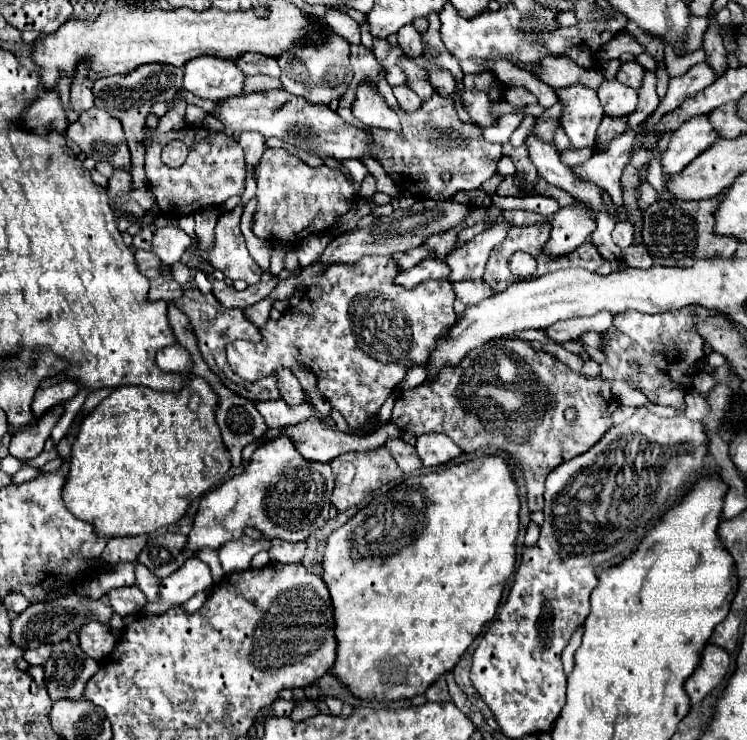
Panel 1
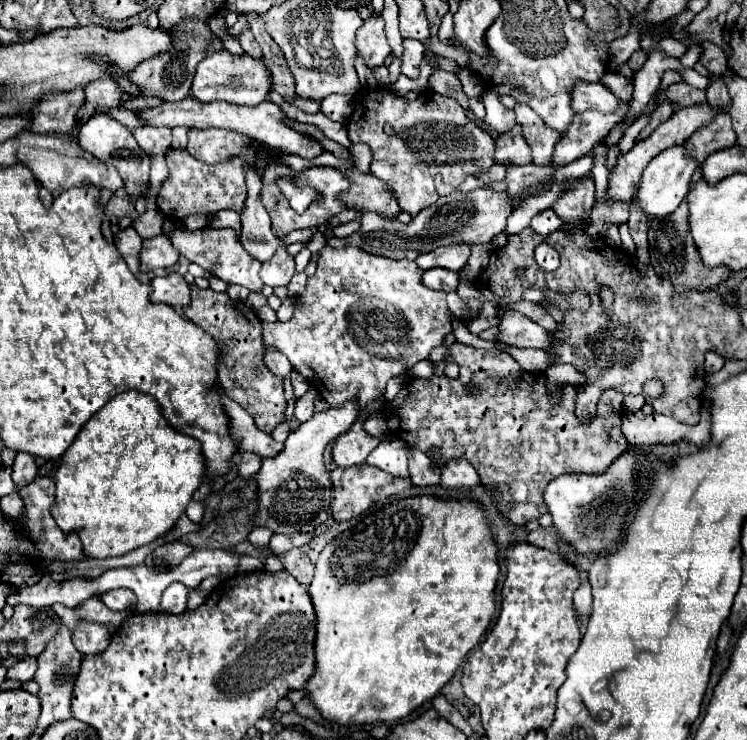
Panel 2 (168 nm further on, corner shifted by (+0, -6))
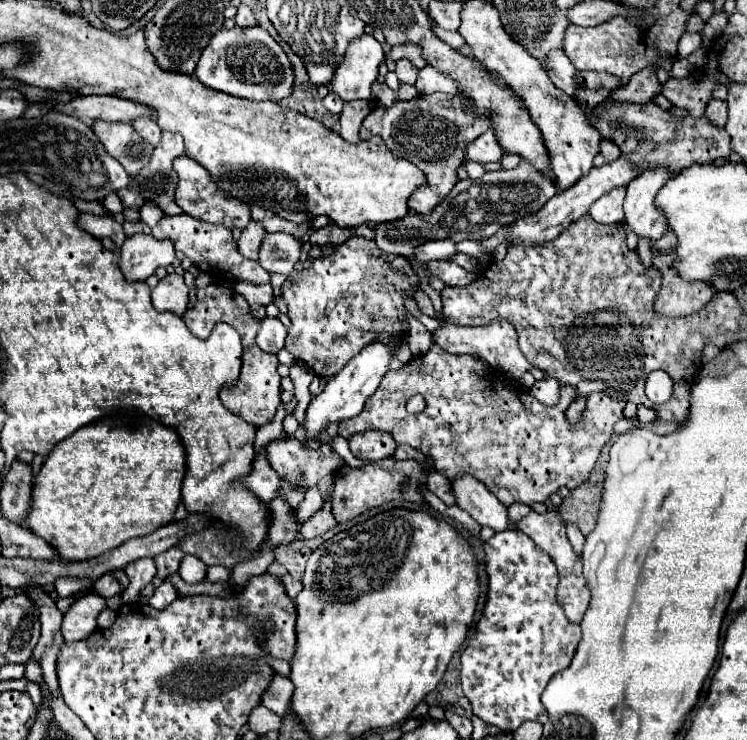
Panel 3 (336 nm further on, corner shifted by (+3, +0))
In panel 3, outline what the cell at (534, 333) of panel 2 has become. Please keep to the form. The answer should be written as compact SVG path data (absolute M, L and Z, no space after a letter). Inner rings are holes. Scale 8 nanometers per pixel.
M495 320L483 328L469 328L469 326L455 326L455 324L441 324L433 332L433 342L439 344L449 354L479 354L487 360L487 364L495 370L501 370L513 378L521 378L521 374L530 372L531 365L527 362L519 349L518 334L507 320Z

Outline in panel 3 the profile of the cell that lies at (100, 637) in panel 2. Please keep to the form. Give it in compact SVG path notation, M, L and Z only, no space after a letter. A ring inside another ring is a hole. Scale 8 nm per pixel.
M85 594L85 596L81 596L69 608L69 612L63 616L61 634L63 634L65 642L83 640L83 638L91 636L93 630L97 628L97 614L103 608L107 608L103 596L99 596L99 594Z

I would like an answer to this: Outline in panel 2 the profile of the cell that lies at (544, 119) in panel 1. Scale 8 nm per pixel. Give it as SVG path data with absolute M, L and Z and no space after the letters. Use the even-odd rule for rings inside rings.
M516 124L512 130L504 132L496 140L496 162L512 162L512 164L532 164L532 150L522 136L522 126Z

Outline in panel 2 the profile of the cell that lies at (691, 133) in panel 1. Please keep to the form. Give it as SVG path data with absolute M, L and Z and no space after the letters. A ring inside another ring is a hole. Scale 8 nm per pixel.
M676 144L668 150L664 150L662 154L658 154L646 166L646 170L642 174L642 180L640 180L638 200L640 200L642 210L652 218L662 218L662 216L672 214L680 206L684 196L688 194L688 184L690 184L690 178L692 178L696 168L698 168L698 162L686 152L684 144Z

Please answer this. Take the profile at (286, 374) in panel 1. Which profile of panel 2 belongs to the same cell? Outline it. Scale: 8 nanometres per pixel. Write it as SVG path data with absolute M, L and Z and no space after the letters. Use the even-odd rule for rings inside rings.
M268 352L264 358L264 364L274 376L290 376L292 372L292 364L280 352Z

